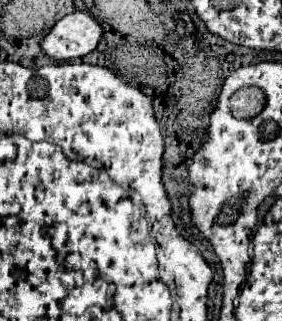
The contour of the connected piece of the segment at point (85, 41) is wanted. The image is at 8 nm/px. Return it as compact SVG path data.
M73 11L65 15L49 35L43 39L41 49L59 61L79 59L91 53L103 37L103 29L89 11Z

